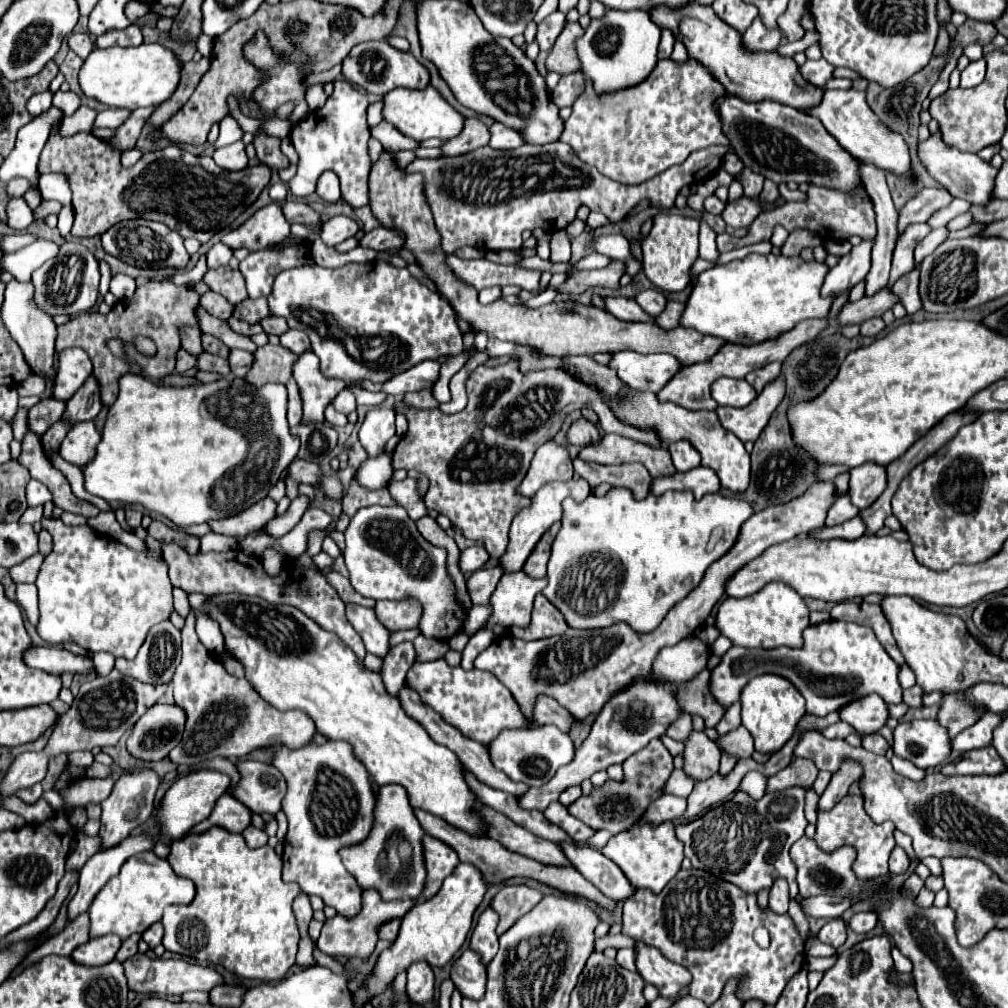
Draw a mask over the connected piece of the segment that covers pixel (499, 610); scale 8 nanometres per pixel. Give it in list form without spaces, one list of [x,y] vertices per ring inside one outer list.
[[[523,572],[503,576],[491,594],[489,606],[491,616],[485,622],[483,628],[493,626],[529,626],[531,622],[531,610],[533,610],[533,598],[547,586],[547,578],[529,578]]]

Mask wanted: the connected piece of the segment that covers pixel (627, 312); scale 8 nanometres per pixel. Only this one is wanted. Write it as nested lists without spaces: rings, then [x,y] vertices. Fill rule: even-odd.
[[[605,296],[603,298],[605,302],[605,308],[607,312],[611,312],[613,316],[617,318],[623,318],[623,320],[629,320],[629,322],[653,322],[653,316],[645,314],[635,300],[629,300],[629,298],[623,298],[623,296]]]

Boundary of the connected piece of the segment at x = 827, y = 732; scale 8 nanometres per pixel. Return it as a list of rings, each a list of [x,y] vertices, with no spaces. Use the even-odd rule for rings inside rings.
[[[835,722],[835,724],[827,726],[821,734],[823,734],[825,738],[847,738],[849,734],[857,734],[857,736],[861,736],[861,738],[865,738],[865,736],[867,736],[867,734],[861,734],[861,732],[853,730],[853,726],[845,724],[845,722]]]

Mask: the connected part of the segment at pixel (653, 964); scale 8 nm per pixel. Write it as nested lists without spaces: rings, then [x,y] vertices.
[[[637,942],[637,970],[647,984],[659,990],[659,996],[677,1000],[681,990],[691,984],[691,974],[683,966],[669,962],[657,948]]]

